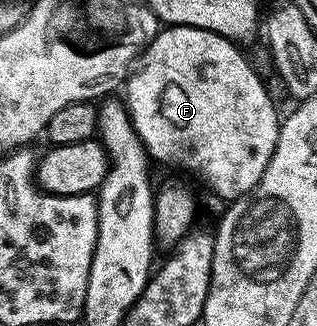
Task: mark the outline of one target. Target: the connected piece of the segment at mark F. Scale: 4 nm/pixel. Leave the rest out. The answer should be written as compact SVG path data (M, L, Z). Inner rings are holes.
M180 24L167 26L158 32L151 45L143 51L143 55L132 67L125 81L127 113L133 122L133 130L139 135L143 145L147 147L148 157L152 161L160 160L161 163L168 164L171 168L180 168L183 172L191 171L193 175L200 176L224 202L238 200L240 196L246 196L247 193L254 190L257 182L261 182L261 178L265 174L265 166L270 162L273 150L277 146L281 123L280 113L275 113L275 104L271 101L271 96L267 93L262 78L255 74L254 66L243 57L243 52L239 48L242 47L236 41L226 40L221 34L210 32L204 28L181 26Z

